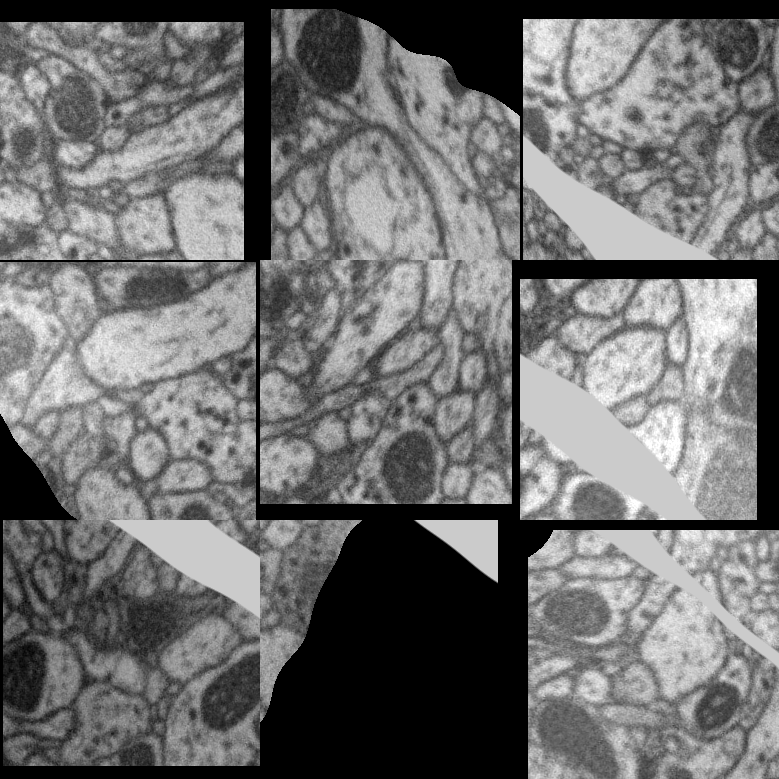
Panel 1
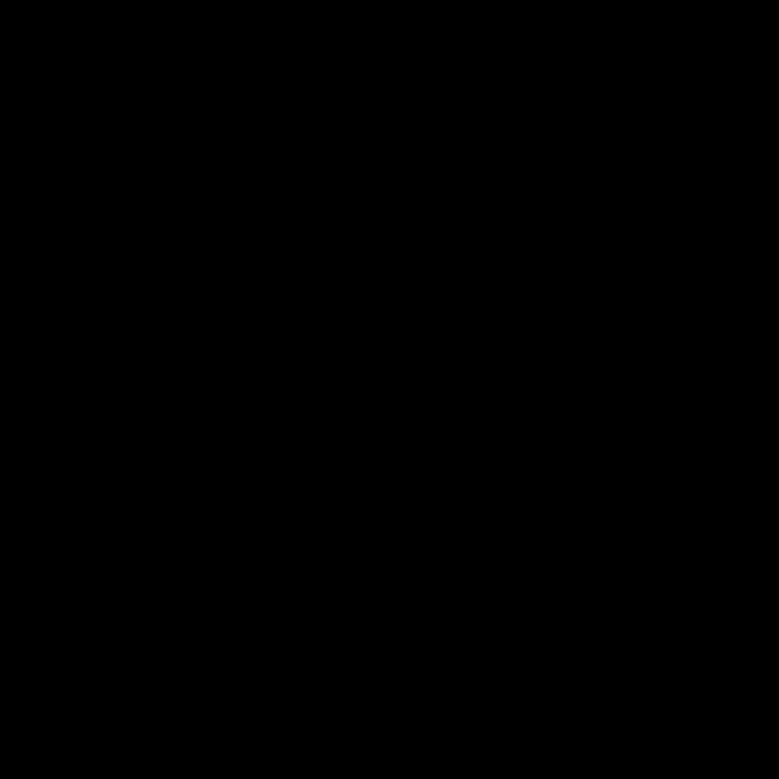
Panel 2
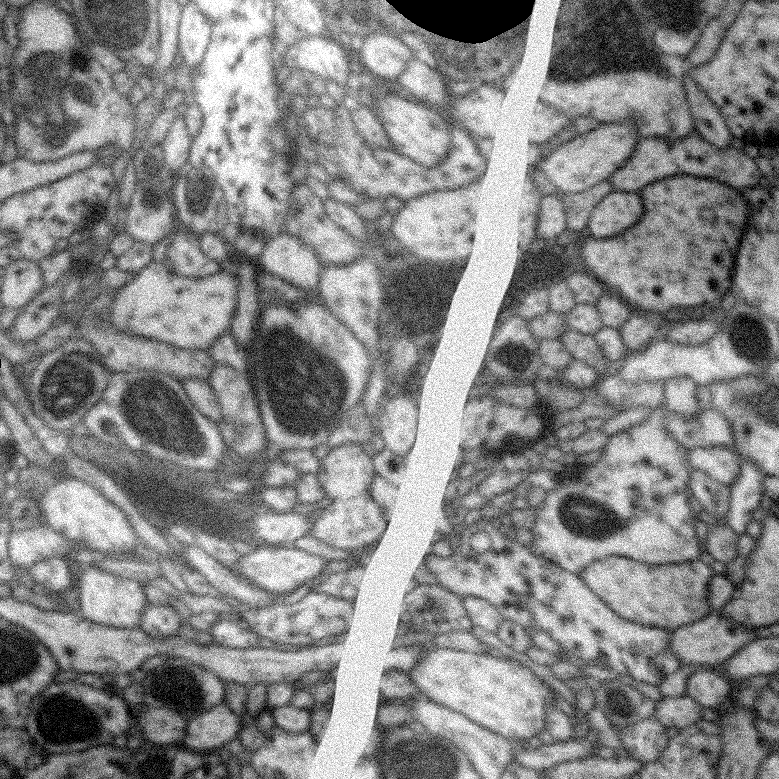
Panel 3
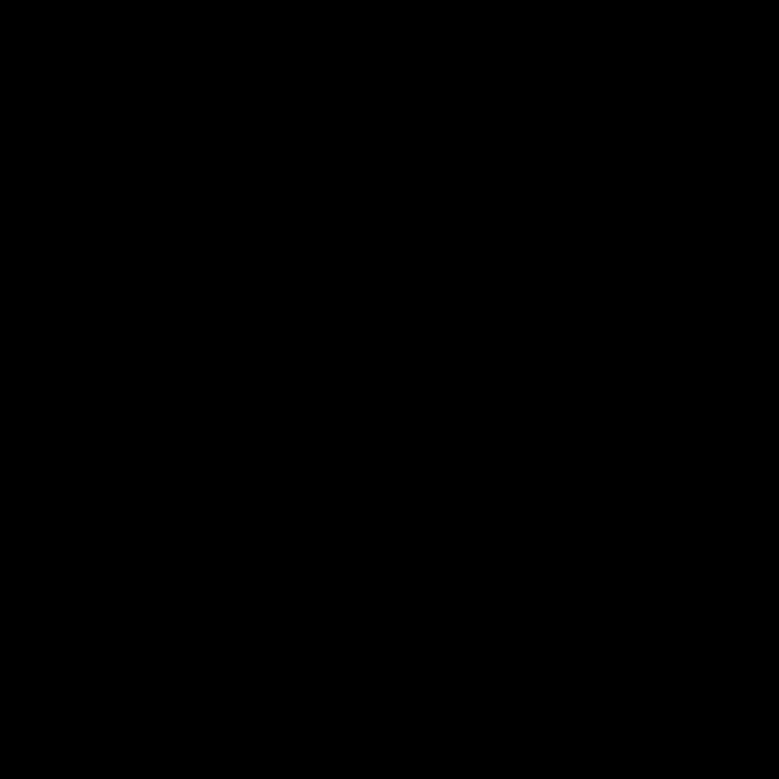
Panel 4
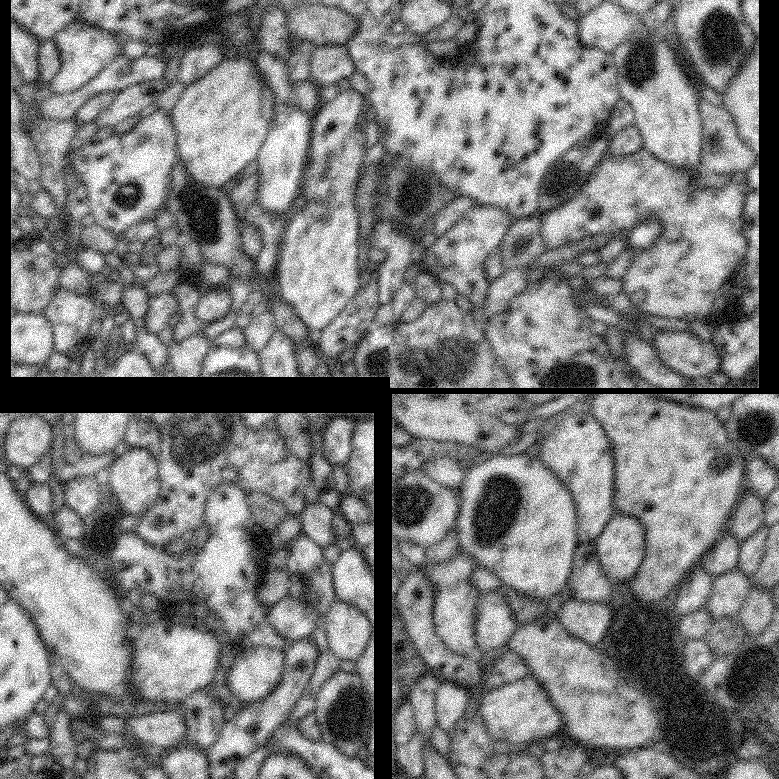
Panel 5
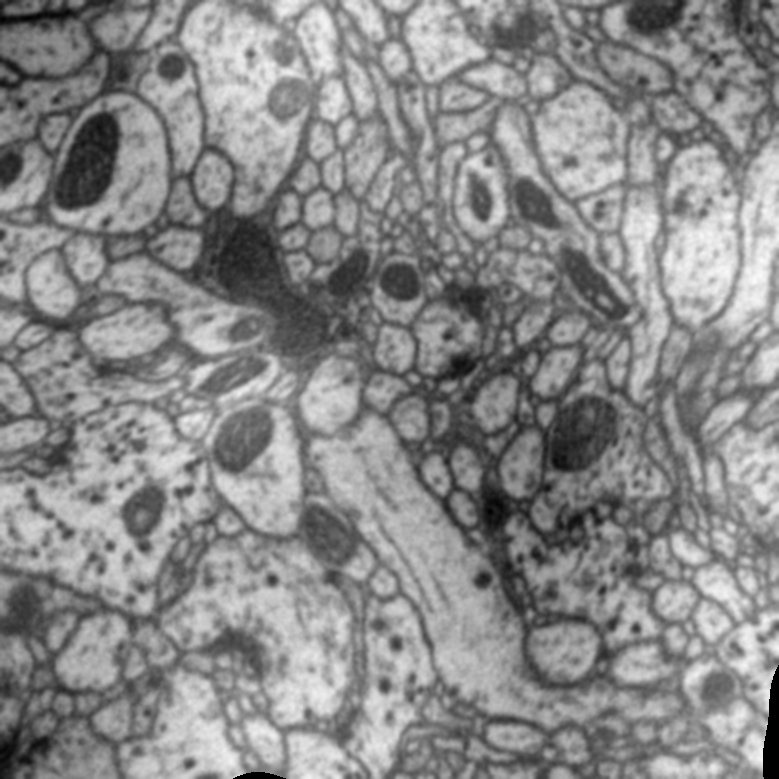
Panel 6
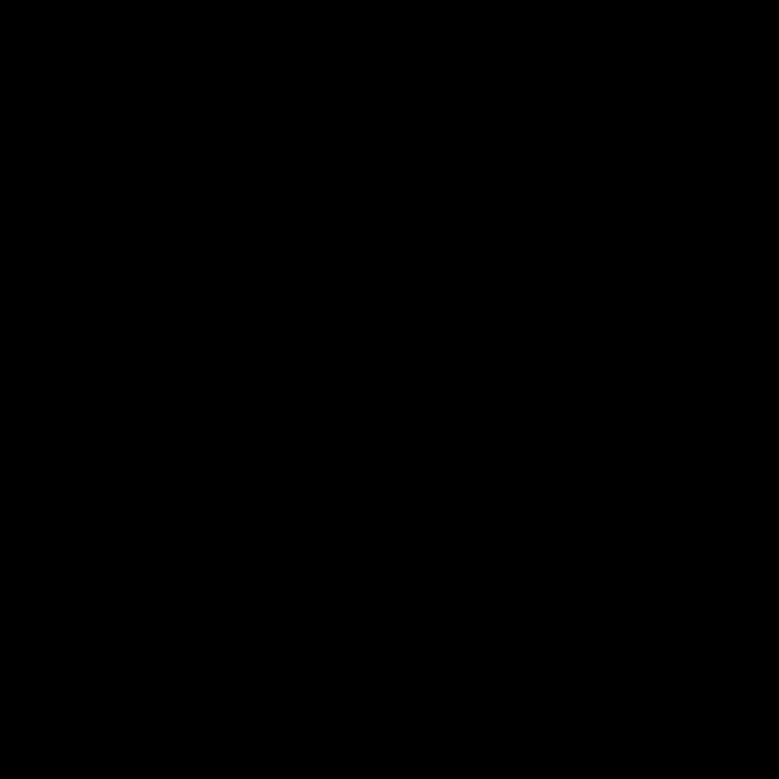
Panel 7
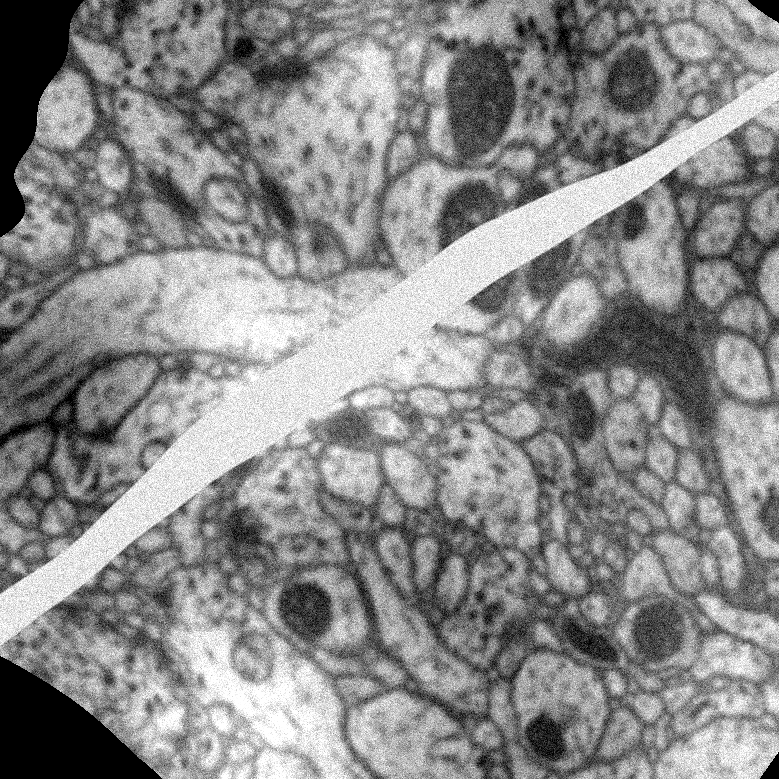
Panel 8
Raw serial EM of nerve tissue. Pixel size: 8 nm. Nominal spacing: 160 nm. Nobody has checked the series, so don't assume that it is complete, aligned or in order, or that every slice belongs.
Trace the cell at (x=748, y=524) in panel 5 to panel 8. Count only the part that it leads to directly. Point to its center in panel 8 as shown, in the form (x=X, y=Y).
(x=710, y=515)

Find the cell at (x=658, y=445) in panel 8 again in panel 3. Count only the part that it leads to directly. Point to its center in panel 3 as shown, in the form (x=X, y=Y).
(x=584, y=318)

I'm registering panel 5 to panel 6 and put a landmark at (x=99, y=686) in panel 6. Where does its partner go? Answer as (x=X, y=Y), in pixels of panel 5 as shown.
(x=460, y=280)

